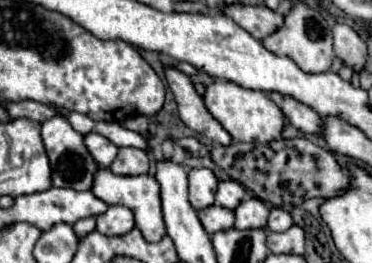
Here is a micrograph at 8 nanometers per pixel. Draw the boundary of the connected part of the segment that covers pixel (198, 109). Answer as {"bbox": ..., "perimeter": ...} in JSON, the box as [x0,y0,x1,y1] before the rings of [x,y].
{"bbox":[165,66,233,146],"perimeter":[[[169,66],[165,68],[165,74],[167,74],[167,80],[169,80],[169,88],[171,88],[171,92],[177,100],[181,120],[189,128],[193,128],[195,132],[209,138],[211,142],[221,144],[221,146],[231,146],[231,142],[233,142],[231,134],[205,108],[203,98],[195,92],[189,76],[175,70],[175,68],[169,68]]]}

